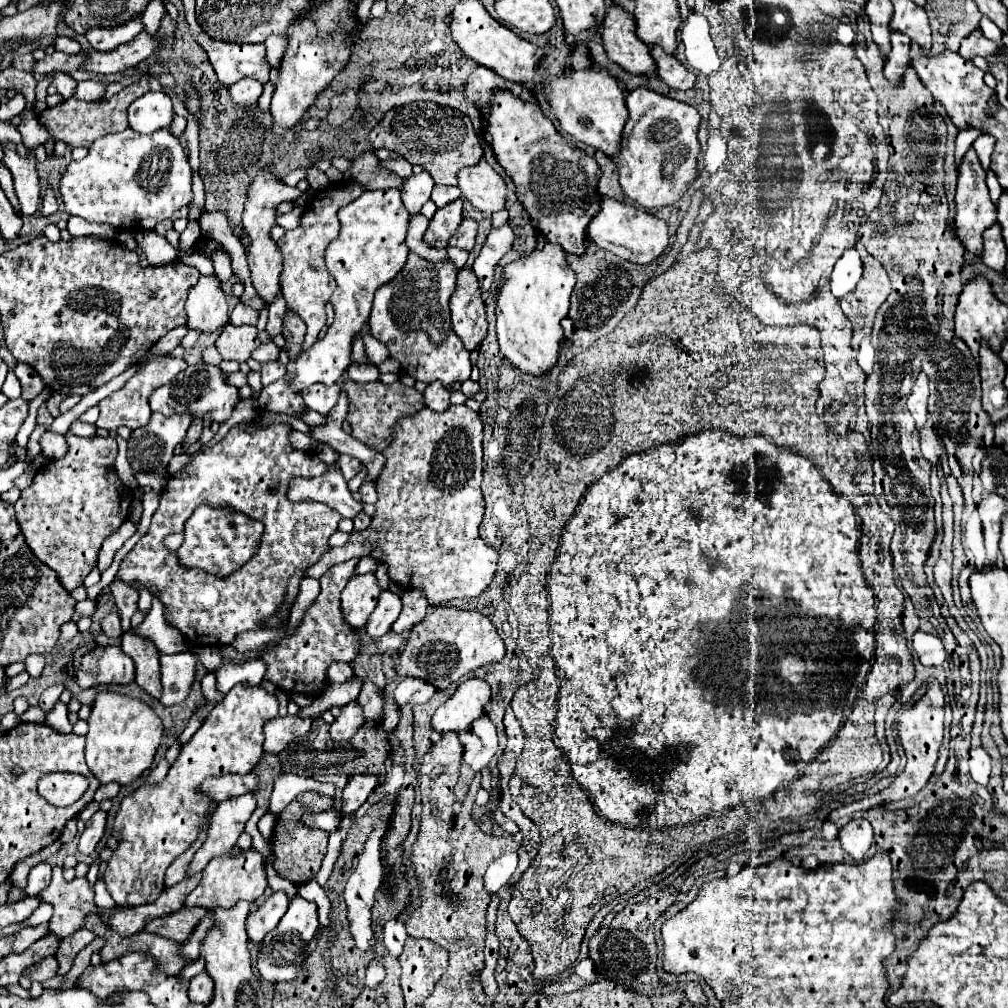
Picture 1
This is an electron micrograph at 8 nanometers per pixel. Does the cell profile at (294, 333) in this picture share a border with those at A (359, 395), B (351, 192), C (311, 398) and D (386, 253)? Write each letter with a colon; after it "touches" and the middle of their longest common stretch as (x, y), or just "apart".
A: apart
B: touches (305, 325)
C: apart
D: touches (298, 357)

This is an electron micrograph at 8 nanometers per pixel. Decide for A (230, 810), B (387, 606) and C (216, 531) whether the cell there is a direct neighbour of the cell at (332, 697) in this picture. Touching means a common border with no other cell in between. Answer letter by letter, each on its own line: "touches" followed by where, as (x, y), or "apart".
A: apart
B: apart
C: apart

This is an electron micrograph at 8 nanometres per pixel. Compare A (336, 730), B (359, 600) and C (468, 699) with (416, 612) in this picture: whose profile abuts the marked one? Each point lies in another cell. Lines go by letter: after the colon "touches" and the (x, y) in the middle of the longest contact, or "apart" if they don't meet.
A: apart
B: apart
C: apart

